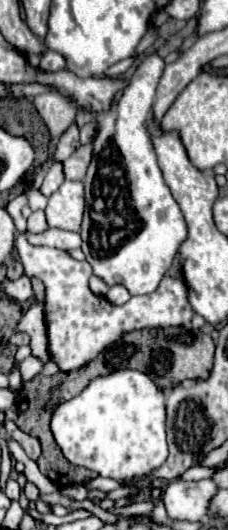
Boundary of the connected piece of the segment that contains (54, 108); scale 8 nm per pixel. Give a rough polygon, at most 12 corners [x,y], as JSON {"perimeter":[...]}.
{"perimeter":[[58,92],[34,96],[52,144],[74,122],[76,108]]}

